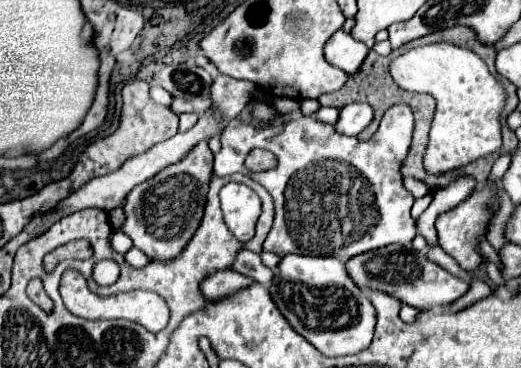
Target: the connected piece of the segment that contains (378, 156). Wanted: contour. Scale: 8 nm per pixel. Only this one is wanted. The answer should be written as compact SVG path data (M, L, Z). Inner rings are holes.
M396 104L388 108L378 132L366 142L338 134L332 124L324 124L316 116L304 116L300 110L291 114L290 120L284 126L252 126L242 124L240 118L234 118L228 122L220 136L222 148L214 156L214 176L230 176L234 172L240 172L260 182L270 192L276 206L276 220L264 242L264 250L274 252L280 258L288 254L288 250L296 250L296 254L304 256L332 256L346 262L352 256L358 256L368 250L376 250L388 244L406 246L414 240L416 226L414 218L410 216L414 196L404 190L400 174L400 166L408 156L412 130L414 116L406 104ZM252 148L264 148L274 152L278 158L276 168L266 172L250 172L244 166L244 158Z

